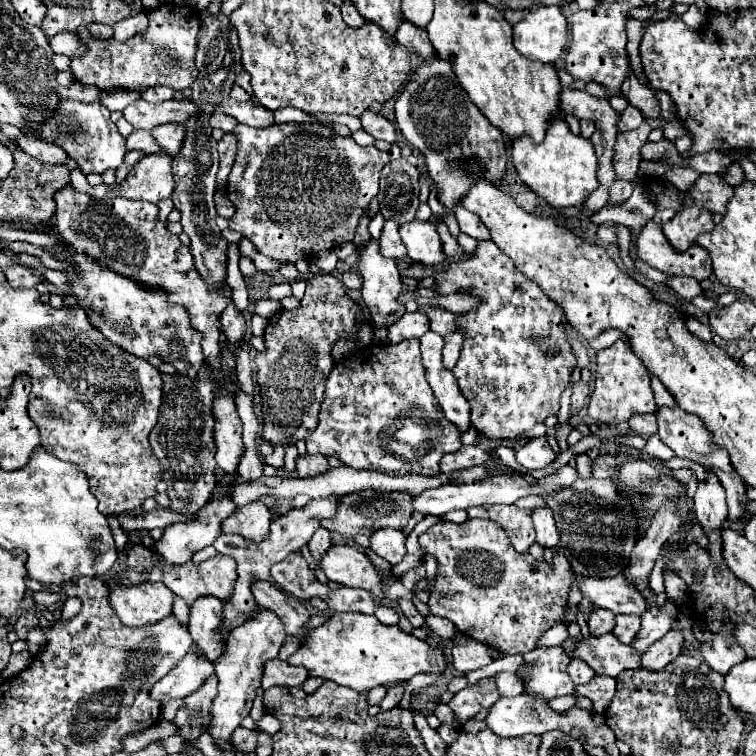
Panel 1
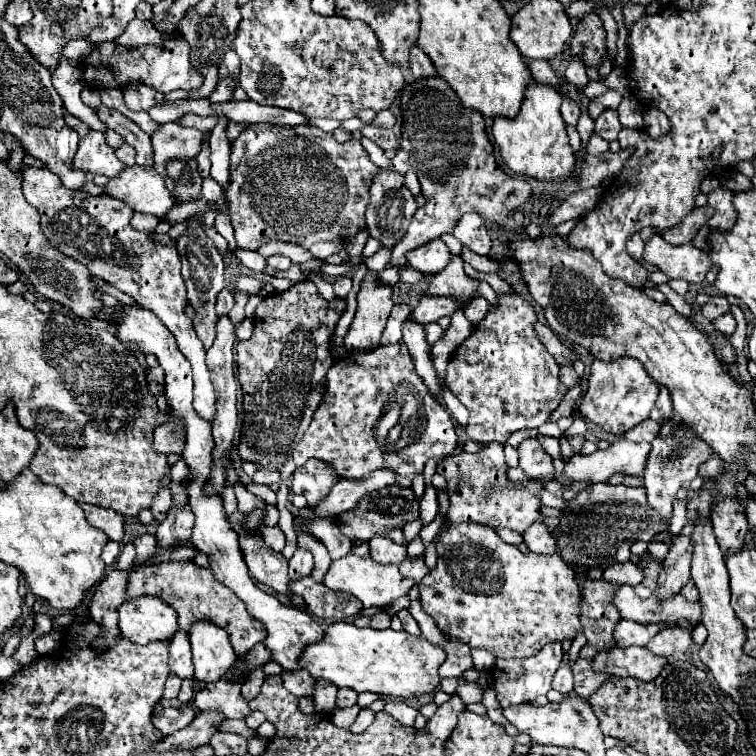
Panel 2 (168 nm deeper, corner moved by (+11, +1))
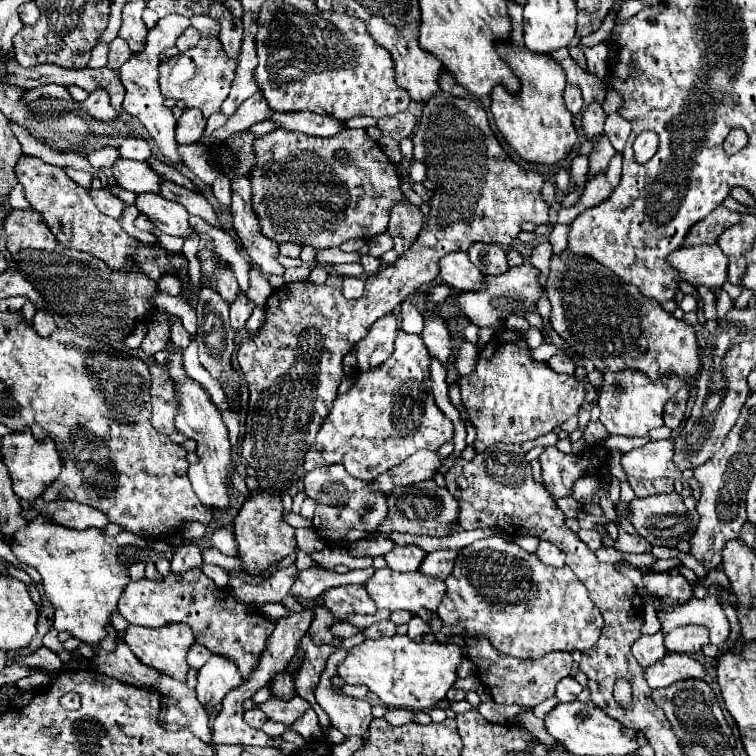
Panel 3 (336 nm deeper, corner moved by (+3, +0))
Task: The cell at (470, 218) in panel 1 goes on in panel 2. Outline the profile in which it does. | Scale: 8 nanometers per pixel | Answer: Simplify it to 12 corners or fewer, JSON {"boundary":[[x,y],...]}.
{"boundary":[[465,213],[453,235],[471,251],[489,255],[491,237],[477,213]]}

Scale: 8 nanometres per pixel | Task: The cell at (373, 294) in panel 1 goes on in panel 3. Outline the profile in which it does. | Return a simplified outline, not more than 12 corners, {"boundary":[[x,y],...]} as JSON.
{"boundary":[[397,318],[375,322],[355,346],[357,370],[383,364],[393,354]]}

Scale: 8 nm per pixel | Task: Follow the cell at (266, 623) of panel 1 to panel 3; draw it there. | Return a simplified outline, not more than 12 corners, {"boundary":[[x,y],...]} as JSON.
{"boundary":[[251,708],[245,712],[245,722],[261,730],[267,722],[263,710]]}

